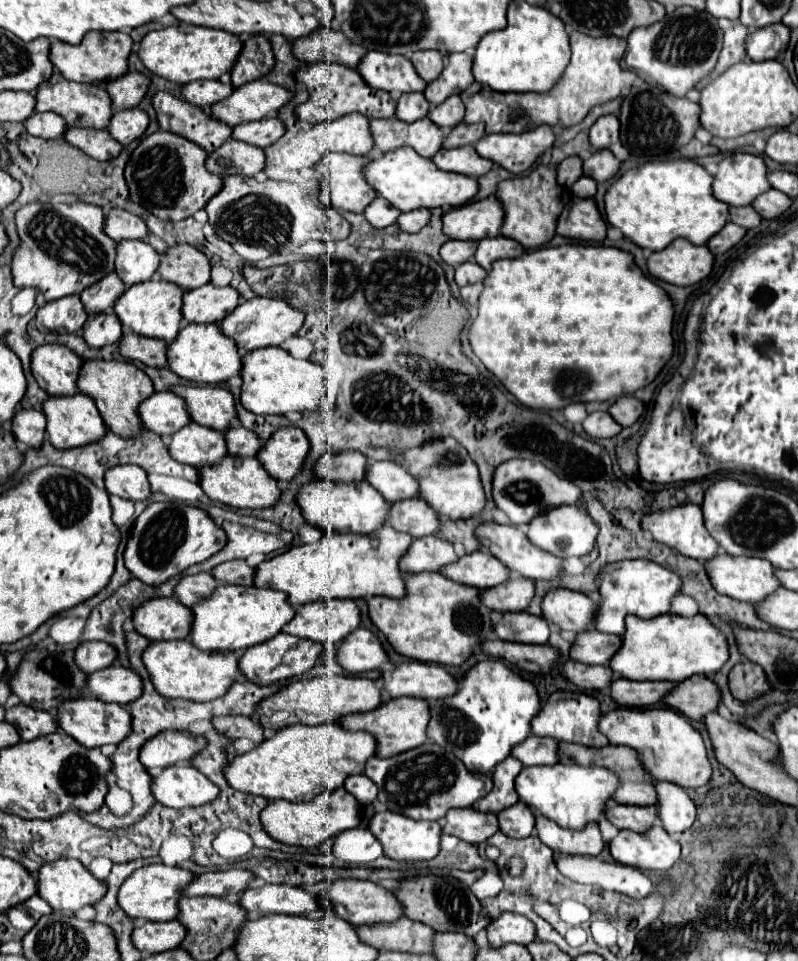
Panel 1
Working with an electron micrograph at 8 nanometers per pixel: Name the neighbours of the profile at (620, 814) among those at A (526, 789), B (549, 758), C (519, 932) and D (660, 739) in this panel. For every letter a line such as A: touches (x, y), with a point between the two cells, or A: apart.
A: touches (605, 808)
B: apart
C: apart
D: apart

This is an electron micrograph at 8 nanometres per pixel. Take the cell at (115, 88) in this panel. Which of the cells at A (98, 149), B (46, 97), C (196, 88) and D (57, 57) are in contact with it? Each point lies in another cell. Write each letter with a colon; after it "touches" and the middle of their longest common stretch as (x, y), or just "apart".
A: apart
B: touches (110, 97)
C: apart
D: touches (115, 77)

